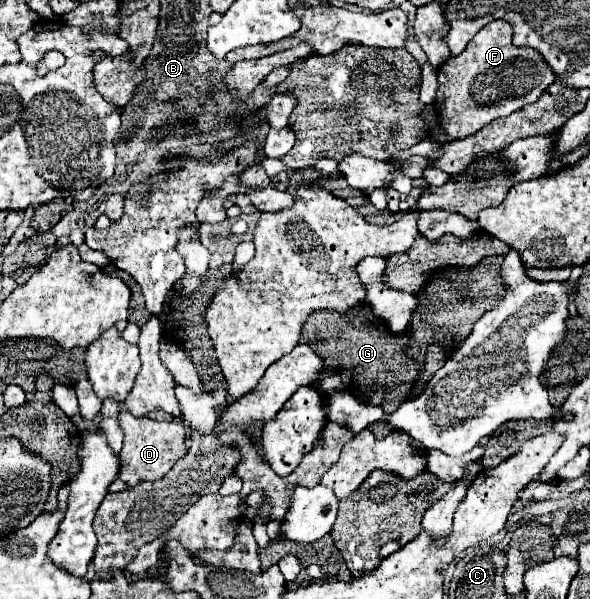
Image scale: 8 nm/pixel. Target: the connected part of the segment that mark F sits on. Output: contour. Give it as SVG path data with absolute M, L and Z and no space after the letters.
M498 20L486 24L460 56L452 56L438 68L438 94L434 106L442 116L442 124L454 138L476 134L488 122L508 116L526 104L534 104L542 92L554 82L556 74L548 62L528 46L512 44L512 28Z

